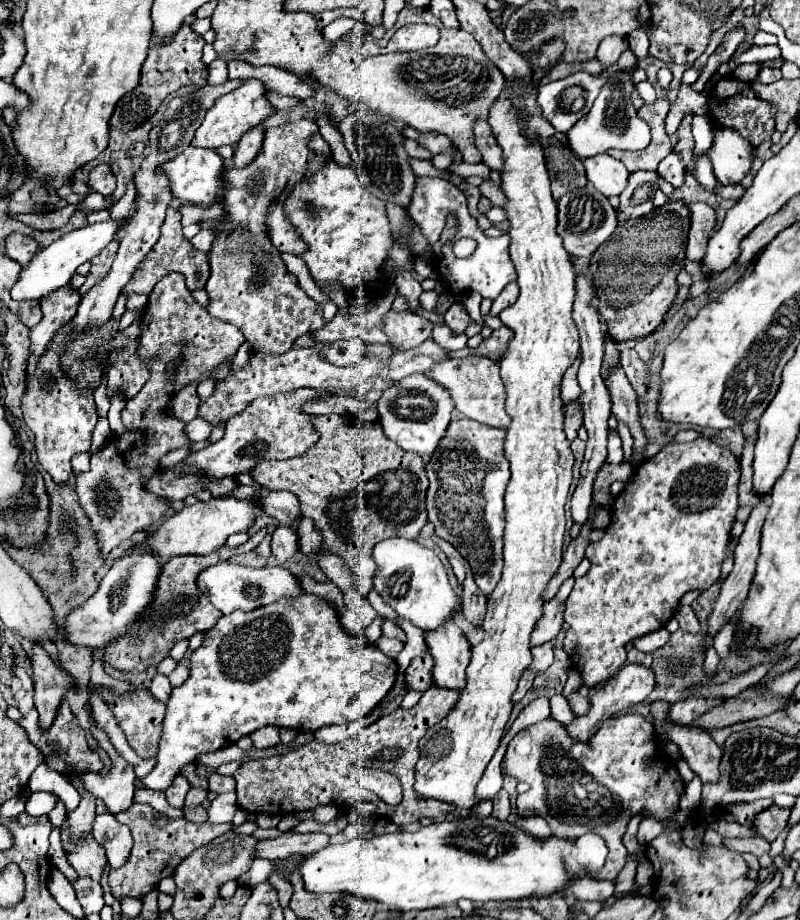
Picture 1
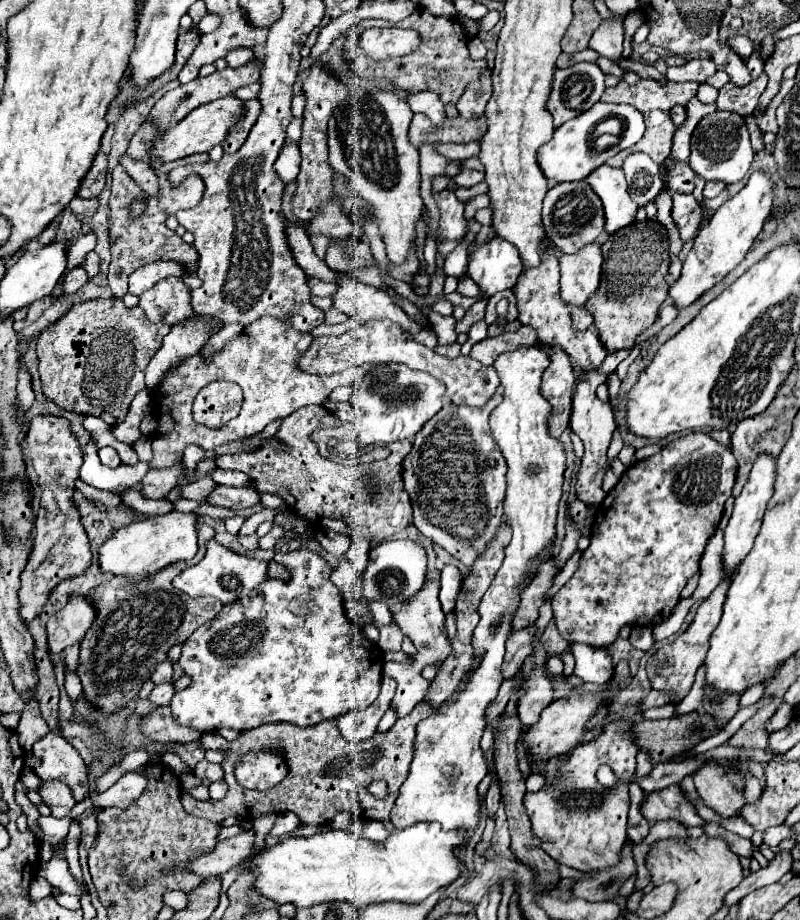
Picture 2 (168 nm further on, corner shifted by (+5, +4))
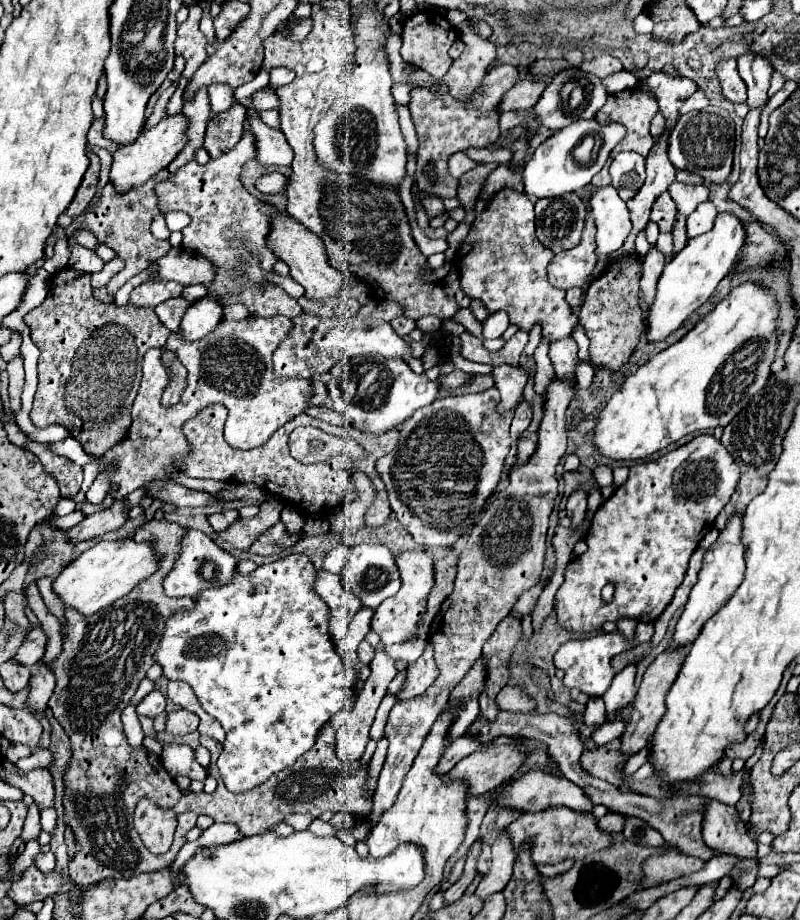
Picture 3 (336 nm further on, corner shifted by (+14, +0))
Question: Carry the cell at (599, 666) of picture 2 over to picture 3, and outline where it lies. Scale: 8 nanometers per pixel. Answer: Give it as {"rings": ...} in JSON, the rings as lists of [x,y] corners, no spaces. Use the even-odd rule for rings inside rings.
{"rings":[[[638,622],[636,626],[636,634],[634,634],[634,642],[626,642],[624,636],[616,630],[616,632],[598,632],[596,636],[592,638],[584,638],[584,640],[568,640],[564,642],[558,652],[554,654],[554,666],[564,670],[564,686],[566,688],[578,688],[582,690],[584,694],[588,696],[602,696],[612,678],[614,678],[614,668],[612,668],[612,658],[622,654],[622,652],[628,652],[644,642],[650,642],[650,638],[654,636],[654,624],[652,622]]]}

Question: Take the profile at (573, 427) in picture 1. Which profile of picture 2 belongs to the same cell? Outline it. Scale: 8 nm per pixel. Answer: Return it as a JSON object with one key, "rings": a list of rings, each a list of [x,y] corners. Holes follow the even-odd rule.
{"rings":[[[541,346],[551,356],[550,365],[542,375],[541,394],[553,406],[551,432],[559,438],[569,428],[575,375],[569,356],[561,348]]]}

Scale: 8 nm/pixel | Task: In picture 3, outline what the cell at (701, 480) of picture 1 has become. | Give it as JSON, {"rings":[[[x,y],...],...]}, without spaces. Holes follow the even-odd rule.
{"rings":[[[696,436],[656,462],[636,462],[630,468],[626,484],[616,488],[594,514],[592,528],[586,536],[588,552],[570,560],[566,566],[564,584],[558,588],[554,602],[558,624],[568,632],[588,634],[600,630],[604,622],[616,622],[624,616],[656,622],[670,604],[676,588],[682,584],[692,552],[698,548],[702,536],[714,526],[716,516],[734,494],[738,480],[740,468],[732,454],[714,436]],[[606,584],[614,584],[614,600],[610,604],[604,604],[600,596]]]}

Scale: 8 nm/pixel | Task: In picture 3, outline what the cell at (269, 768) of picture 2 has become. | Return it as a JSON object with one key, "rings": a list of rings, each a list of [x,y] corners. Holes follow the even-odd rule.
{"rings":[[[292,554],[292,556],[276,560],[272,564],[258,566],[248,576],[236,574],[226,586],[202,590],[198,596],[194,596],[194,608],[192,610],[184,610],[184,612],[180,610],[180,612],[172,614],[164,624],[160,644],[154,652],[154,662],[162,666],[162,674],[168,680],[180,680],[180,682],[190,684],[190,688],[194,690],[194,694],[196,694],[198,702],[202,704],[202,708],[208,714],[212,714],[222,724],[222,728],[226,730],[226,740],[222,744],[223,749],[216,764],[226,788],[232,790],[232,792],[246,792],[248,788],[254,788],[256,784],[262,784],[264,780],[268,780],[268,776],[272,776],[280,770],[284,770],[286,766],[294,764],[294,760],[298,756],[302,756],[304,752],[308,752],[314,746],[318,730],[336,712],[344,710],[344,706],[350,700],[350,694],[352,694],[352,688],[354,688],[354,674],[348,668],[344,668],[342,658],[336,652],[336,648],[334,648],[334,644],[328,636],[328,608],[324,608],[322,600],[316,600],[316,594],[312,592],[312,580],[316,580],[316,570],[314,570],[310,558],[306,554]]]}

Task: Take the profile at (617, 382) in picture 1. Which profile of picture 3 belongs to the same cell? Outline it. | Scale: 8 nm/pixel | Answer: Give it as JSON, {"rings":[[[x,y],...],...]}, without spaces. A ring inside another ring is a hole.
{"rings":[[[502,188],[472,222],[468,236],[454,256],[454,266],[460,272],[460,288],[466,296],[480,300],[488,312],[508,312],[510,324],[516,324],[520,330],[528,332],[538,322],[544,326],[542,336],[552,342],[570,336],[578,322],[564,300],[566,292],[554,288],[546,278],[546,266],[552,256],[552,250],[536,240],[534,204],[524,192]]]}

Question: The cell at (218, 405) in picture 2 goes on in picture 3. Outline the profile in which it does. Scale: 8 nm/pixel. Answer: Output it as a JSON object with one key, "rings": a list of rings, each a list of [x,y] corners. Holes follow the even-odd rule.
{"rings":[[[212,406],[212,408],[204,408],[204,412],[200,412],[200,416],[192,418],[186,426],[184,426],[184,436],[190,444],[190,452],[180,458],[180,460],[174,460],[176,468],[190,476],[190,478],[212,478],[212,480],[222,480],[222,482],[254,482],[258,484],[260,488],[266,488],[272,496],[280,496],[284,502],[290,502],[294,504],[298,510],[302,512],[308,512],[308,514],[318,514],[318,512],[324,512],[328,508],[328,500],[334,500],[334,472],[336,468],[346,468],[346,474],[354,474],[354,472],[364,472],[372,484],[374,484],[374,490],[376,490],[376,500],[374,500],[374,512],[368,512],[366,510],[366,524],[370,528],[376,528],[376,526],[382,526],[388,516],[390,516],[390,506],[388,506],[388,496],[386,496],[386,490],[384,490],[384,484],[382,480],[376,476],[376,470],[372,472],[372,462],[376,462],[378,456],[384,456],[388,454],[390,450],[394,450],[396,446],[396,440],[398,440],[398,430],[388,430],[380,436],[362,436],[362,440],[358,440],[362,446],[374,446],[374,458],[372,454],[368,454],[366,458],[362,460],[346,460],[338,456],[330,458],[328,462],[318,462],[318,464],[302,464],[298,460],[294,460],[288,452],[288,436],[294,428],[298,426],[314,426],[314,428],[322,428],[322,430],[336,430],[332,428],[330,424],[322,422],[322,420],[316,420],[316,418],[310,418],[306,414],[300,414],[296,416],[294,420],[286,422],[282,428],[278,428],[270,440],[266,444],[262,444],[260,448],[256,450],[236,450],[236,448],[230,448],[224,440],[223,430],[224,424],[227,418],[228,410],[224,406]]]}

